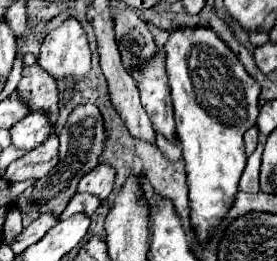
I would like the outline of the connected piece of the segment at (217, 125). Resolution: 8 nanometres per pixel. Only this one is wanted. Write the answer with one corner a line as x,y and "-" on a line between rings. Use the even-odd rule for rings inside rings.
211,28
173,30
165,52
177,136
181,138
187,170
191,228
199,242
207,242
239,192
239,178
247,160
243,134
255,126
259,116
259,82
245,72
229,46

